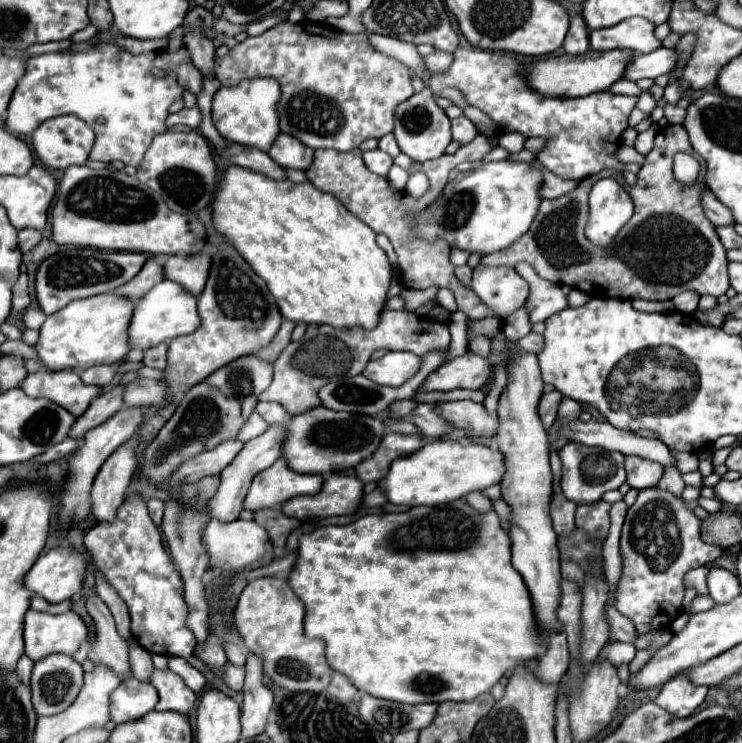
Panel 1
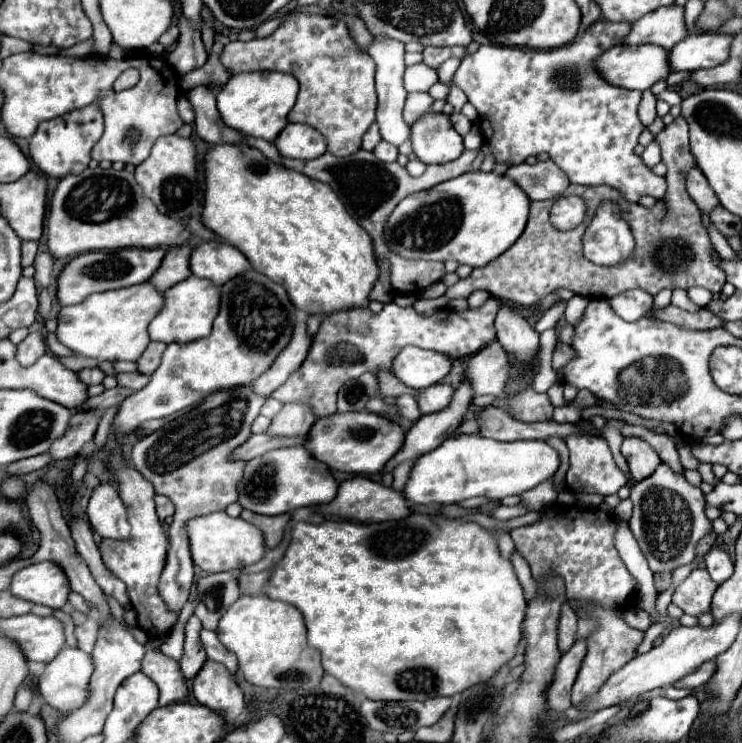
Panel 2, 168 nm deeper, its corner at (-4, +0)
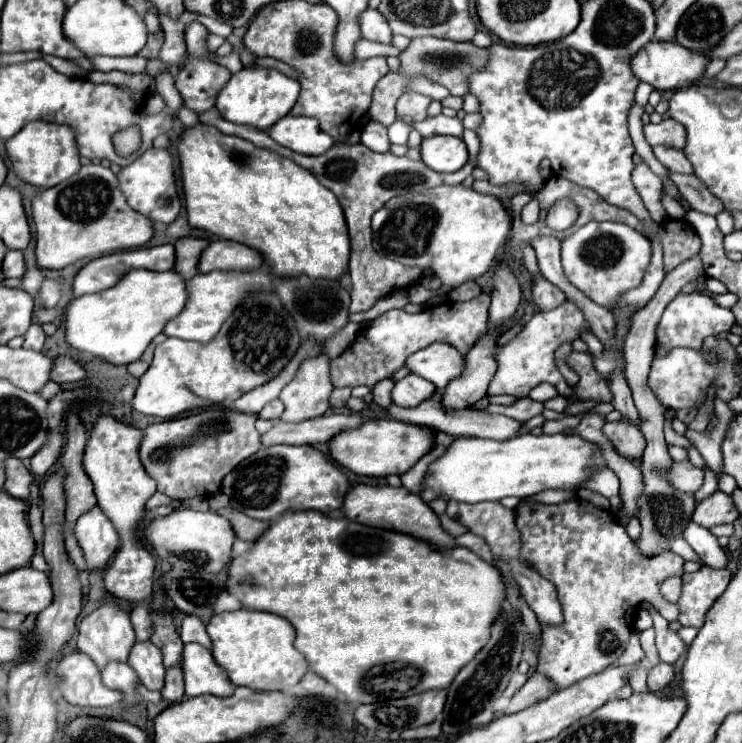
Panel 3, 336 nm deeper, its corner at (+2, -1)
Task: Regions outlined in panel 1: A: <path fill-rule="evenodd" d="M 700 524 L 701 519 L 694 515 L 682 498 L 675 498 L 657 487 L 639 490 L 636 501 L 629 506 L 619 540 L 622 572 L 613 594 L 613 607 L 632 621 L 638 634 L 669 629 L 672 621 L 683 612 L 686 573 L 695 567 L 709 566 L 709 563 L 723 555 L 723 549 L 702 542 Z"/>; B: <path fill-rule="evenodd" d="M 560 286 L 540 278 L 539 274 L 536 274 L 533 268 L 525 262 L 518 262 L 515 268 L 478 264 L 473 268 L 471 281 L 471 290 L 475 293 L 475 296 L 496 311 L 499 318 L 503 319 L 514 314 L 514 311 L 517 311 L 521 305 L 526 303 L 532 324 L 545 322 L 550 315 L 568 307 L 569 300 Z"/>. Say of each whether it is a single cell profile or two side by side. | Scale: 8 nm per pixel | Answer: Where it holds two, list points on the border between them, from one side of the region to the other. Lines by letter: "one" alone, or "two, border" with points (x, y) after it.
A: one
B: two, border (515, 268), (529, 286), (526, 302)

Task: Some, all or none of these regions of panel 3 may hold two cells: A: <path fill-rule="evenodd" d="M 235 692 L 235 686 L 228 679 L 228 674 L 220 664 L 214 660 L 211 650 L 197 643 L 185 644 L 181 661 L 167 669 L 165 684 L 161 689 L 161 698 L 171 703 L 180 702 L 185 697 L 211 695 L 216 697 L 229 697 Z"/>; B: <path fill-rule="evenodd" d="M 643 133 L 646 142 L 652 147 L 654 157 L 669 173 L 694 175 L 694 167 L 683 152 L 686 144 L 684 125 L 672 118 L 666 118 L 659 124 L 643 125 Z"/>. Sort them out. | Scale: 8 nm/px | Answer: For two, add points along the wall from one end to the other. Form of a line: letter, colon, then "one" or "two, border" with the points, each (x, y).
A: two, border (181, 660), (183, 678), (185, 696)
B: two, border (652, 147), (660, 144), (682, 150)

